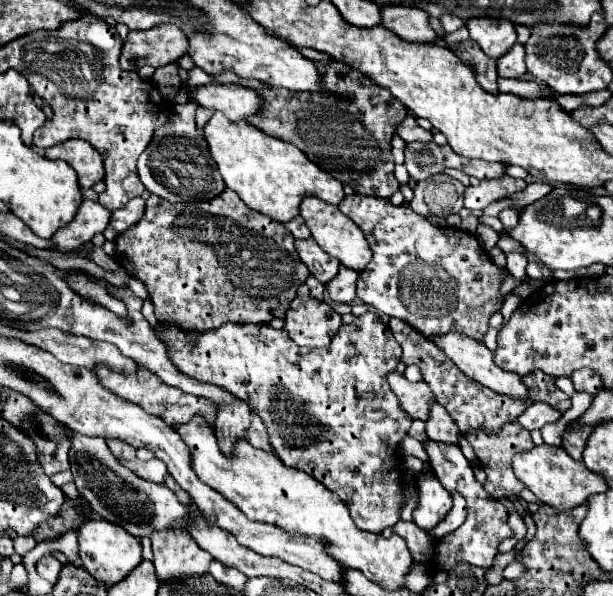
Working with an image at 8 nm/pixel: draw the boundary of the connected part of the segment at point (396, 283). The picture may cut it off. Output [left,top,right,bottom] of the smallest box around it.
[338,195,508,341]

